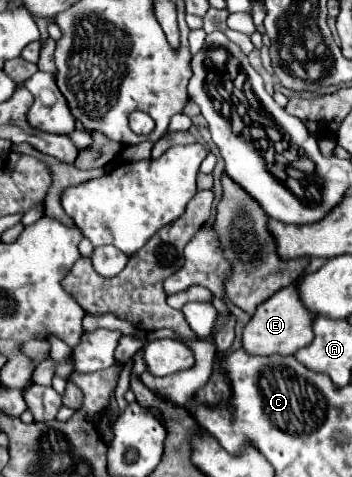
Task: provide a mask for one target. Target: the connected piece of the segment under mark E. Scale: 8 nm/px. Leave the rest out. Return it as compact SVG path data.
M293 283L257 307L255 315L243 329L243 349L249 355L293 355L297 349L313 341L313 319L315 317L301 305Z

